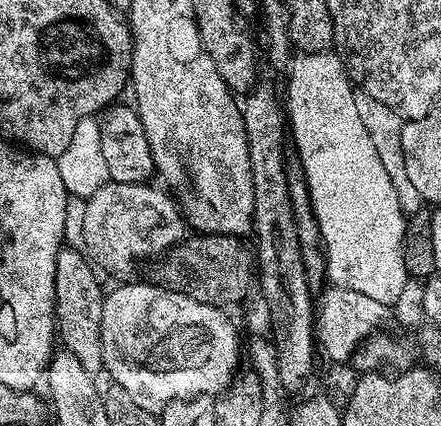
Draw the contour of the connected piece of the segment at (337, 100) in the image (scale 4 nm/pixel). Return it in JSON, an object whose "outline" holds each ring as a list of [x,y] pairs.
{"outline":[[[328,51],[299,53],[290,62],[290,69],[285,113],[289,118],[290,136],[291,133],[295,136],[297,160],[309,187],[323,257],[327,260],[327,277],[336,289],[358,291],[360,295],[369,295],[369,299],[377,299],[377,303],[391,307],[408,281],[403,258],[403,236],[408,218],[377,155],[377,147],[373,147],[373,139],[369,139],[369,131],[365,131],[365,123],[361,123],[355,102],[356,90],[347,66],[338,52]]]}

